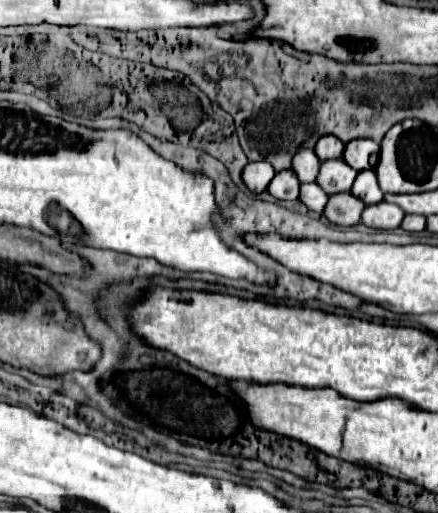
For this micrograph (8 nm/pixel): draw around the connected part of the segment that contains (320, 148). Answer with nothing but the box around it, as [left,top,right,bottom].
[314,136,344,162]

